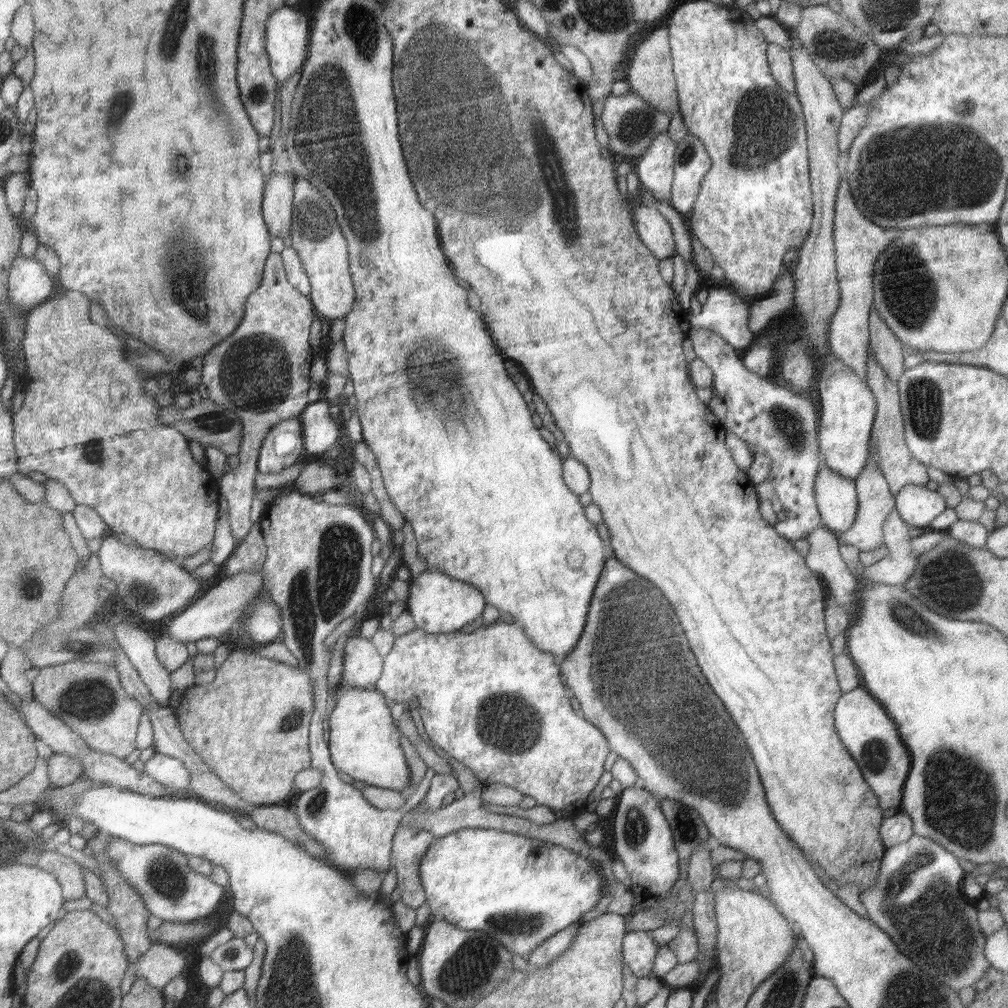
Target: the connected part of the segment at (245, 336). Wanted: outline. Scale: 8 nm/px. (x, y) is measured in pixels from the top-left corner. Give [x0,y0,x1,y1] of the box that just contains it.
[202,252,320,543]

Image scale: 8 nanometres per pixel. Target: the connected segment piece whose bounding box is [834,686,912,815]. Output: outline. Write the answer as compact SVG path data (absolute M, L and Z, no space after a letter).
M860 686L844 693L838 700L834 710L834 720L840 740L858 763L876 797L880 799L882 814L891 815L898 812L912 759L888 711L882 703L869 694L864 686Z

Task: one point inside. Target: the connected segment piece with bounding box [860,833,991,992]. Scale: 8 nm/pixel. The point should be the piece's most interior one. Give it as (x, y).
(917, 899)

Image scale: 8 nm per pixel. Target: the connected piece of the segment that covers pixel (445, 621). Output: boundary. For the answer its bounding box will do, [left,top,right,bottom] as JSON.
[407,568,488,634]

